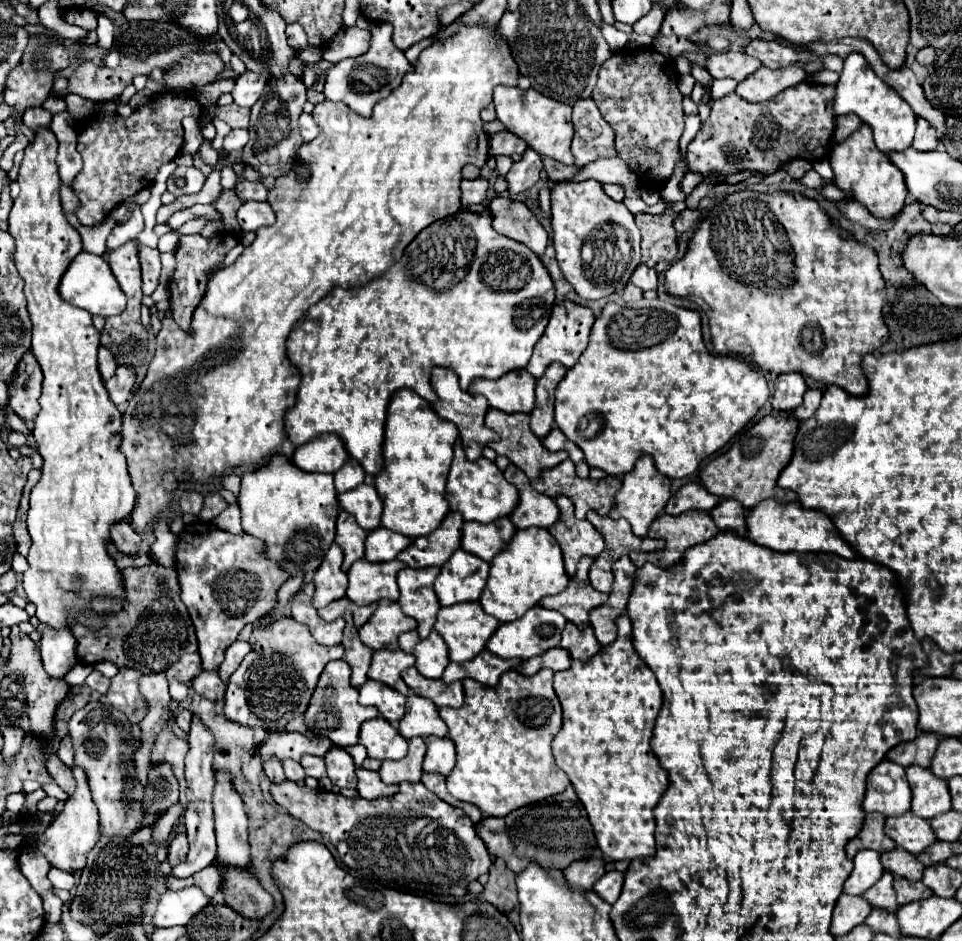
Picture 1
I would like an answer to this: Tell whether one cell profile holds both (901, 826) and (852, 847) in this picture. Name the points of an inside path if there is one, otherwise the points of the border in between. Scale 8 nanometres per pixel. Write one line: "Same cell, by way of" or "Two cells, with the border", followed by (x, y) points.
Two cells, with the border (886, 819), (884, 825), (885, 834), (891, 840), (894, 840), (896, 847)

